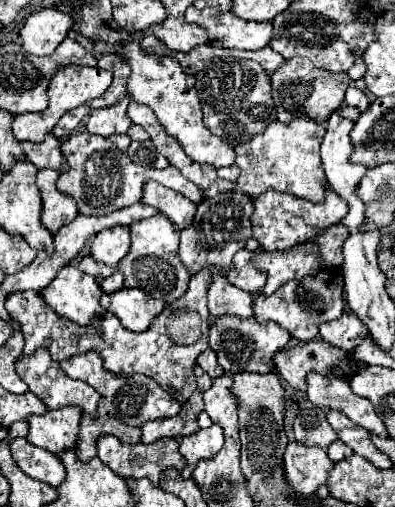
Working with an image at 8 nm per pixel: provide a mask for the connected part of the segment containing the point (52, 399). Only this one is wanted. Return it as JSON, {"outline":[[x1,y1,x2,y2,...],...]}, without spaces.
{"outline":[[39,347,29,357,21,357,19,363,17,363,17,373,29,385,31,393,39,395,39,399,43,399,43,403,47,403,49,409,59,409,59,407,65,407,65,405,77,405,85,413,89,413,91,417,97,415,97,401,99,401,101,395,89,383,75,381,75,379,67,377,67,373,59,367,59,363,51,359,47,347]]}

